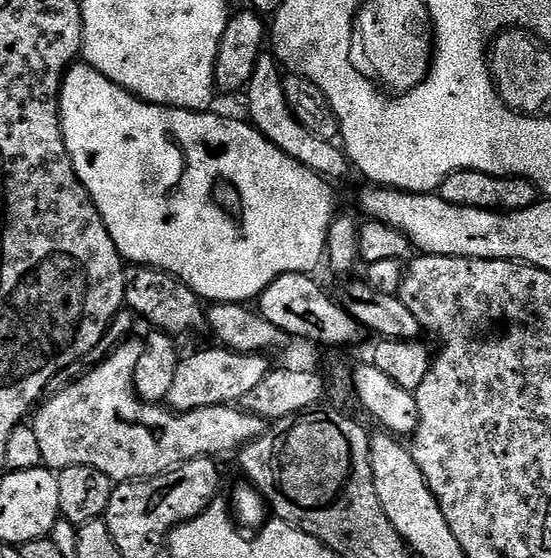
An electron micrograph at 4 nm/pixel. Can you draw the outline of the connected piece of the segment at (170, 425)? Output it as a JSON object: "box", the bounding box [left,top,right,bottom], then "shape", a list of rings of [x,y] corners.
{"box":[31,336,265,484],"shape":[[[128,336],[117,346],[120,347],[109,358],[102,359],[89,374],[82,375],[73,386],[58,391],[52,399],[49,397],[35,411],[36,422],[33,421],[31,427],[38,436],[38,445],[42,447],[42,463],[47,469],[59,472],[66,468],[85,466],[106,472],[106,476],[116,484],[138,482],[142,478],[153,478],[167,470],[174,470],[195,458],[212,458],[227,450],[239,451],[241,446],[263,435],[265,419],[232,404],[173,412],[155,402],[144,402],[136,395],[134,388],[134,368],[138,368],[138,360],[142,357],[143,341],[139,337]]]}

